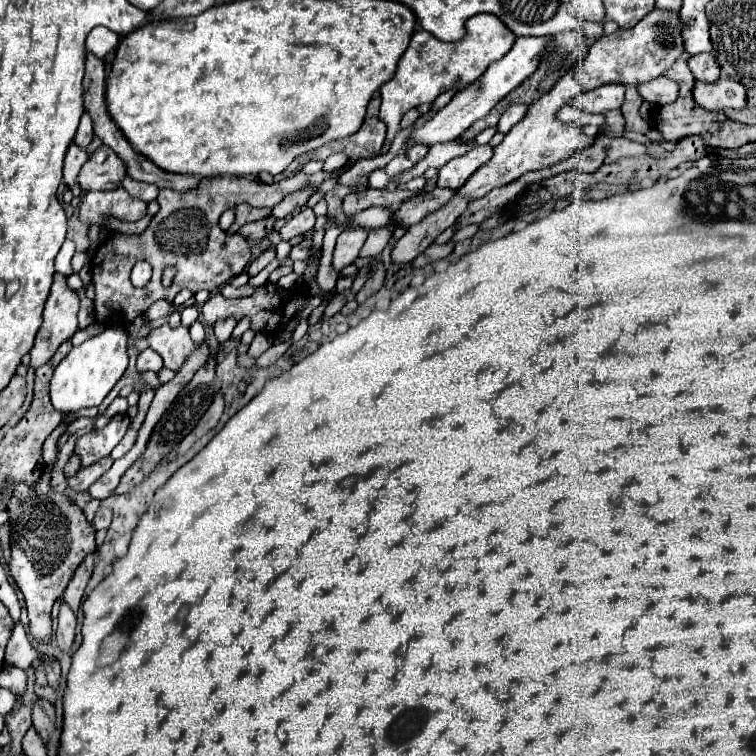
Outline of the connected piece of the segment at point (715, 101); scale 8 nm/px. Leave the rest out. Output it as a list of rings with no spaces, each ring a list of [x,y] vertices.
[[[720,78],[716,82],[696,80],[692,88],[692,98],[694,102],[698,102],[698,106],[704,106],[706,110],[740,110],[746,102],[746,88],[730,78]]]

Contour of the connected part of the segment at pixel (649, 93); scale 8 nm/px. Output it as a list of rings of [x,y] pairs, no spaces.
[[[656,78],[654,82],[644,82],[642,86],[636,86],[638,94],[642,96],[642,100],[654,104],[654,106],[662,106],[662,104],[670,104],[676,100],[676,82],[670,78]]]

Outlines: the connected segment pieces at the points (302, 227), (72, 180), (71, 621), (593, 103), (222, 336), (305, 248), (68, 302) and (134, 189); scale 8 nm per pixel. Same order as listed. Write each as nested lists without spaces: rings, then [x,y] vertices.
[[[304,208],[300,214],[292,216],[292,218],[280,228],[280,234],[282,234],[284,240],[290,240],[290,238],[300,236],[300,234],[304,234],[306,230],[310,230],[310,228],[314,226],[314,222],[316,222],[314,210],[312,210],[312,208]]]
[[[74,142],[68,146],[66,150],[66,158],[64,158],[64,182],[68,184],[74,197],[81,195],[82,189],[78,184],[78,174],[80,168],[84,166],[84,162],[88,160],[88,154],[84,148],[76,146]]]
[[[62,604],[62,608],[60,608],[58,628],[54,632],[54,638],[56,638],[56,648],[60,648],[62,652],[68,652],[72,648],[72,644],[74,644],[74,638],[76,638],[76,614],[66,604]]]
[[[604,84],[600,88],[590,90],[590,92],[578,94],[570,104],[584,110],[584,112],[604,114],[608,110],[616,110],[622,106],[624,92],[626,92],[626,88],[622,84]]]
[[[232,318],[230,320],[220,320],[218,326],[214,326],[214,334],[216,334],[218,344],[224,344],[230,338],[234,326],[236,326],[236,320],[232,320]]]
[[[310,240],[300,242],[298,246],[294,246],[294,248],[290,250],[290,260],[308,260],[310,246],[312,246],[312,242],[310,242]]]
[[[56,272],[54,284],[44,308],[44,322],[36,334],[34,348],[30,350],[32,368],[46,364],[54,356],[58,346],[66,338],[74,336],[74,332],[78,330],[78,318],[76,318],[78,306],[80,306],[78,294],[68,288],[66,276]]]
[[[130,176],[124,178],[122,186],[136,198],[144,200],[144,202],[150,202],[156,198],[156,184],[148,184],[148,182],[140,182],[140,180],[134,180]]]

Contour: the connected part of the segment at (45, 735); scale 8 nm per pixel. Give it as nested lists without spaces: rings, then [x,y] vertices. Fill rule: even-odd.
[[[36,700],[34,702],[34,710],[32,710],[32,722],[34,722],[34,728],[38,730],[40,738],[44,742],[50,740],[50,734],[54,732],[56,728],[56,714],[54,714],[54,706],[46,700]]]

